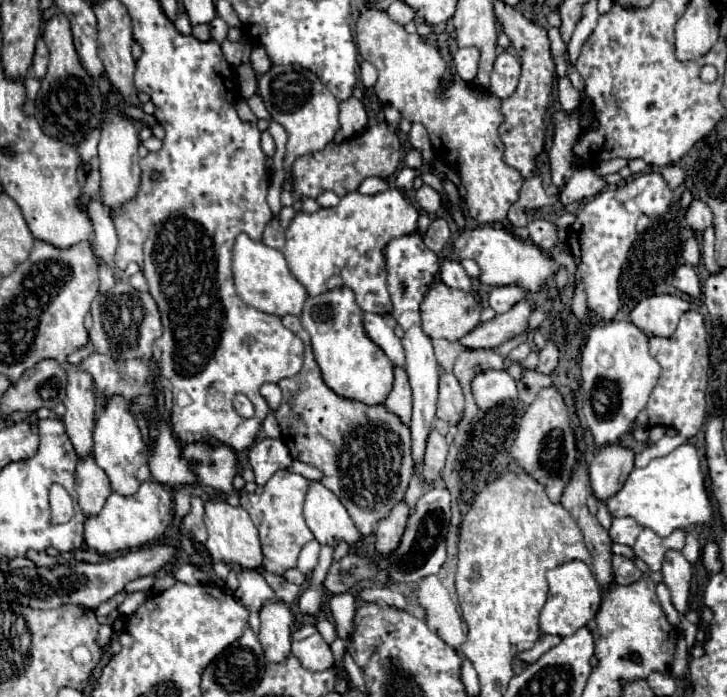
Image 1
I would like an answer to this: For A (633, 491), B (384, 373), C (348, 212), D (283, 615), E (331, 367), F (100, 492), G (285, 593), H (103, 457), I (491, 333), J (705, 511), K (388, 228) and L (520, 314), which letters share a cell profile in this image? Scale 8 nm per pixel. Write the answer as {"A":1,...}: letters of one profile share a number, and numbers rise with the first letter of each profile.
{"A":1,"B":2,"C":3,"D":4,"E":2,"F":5,"G":6,"H":7,"I":8,"J":1,"K":3,"L":8}

